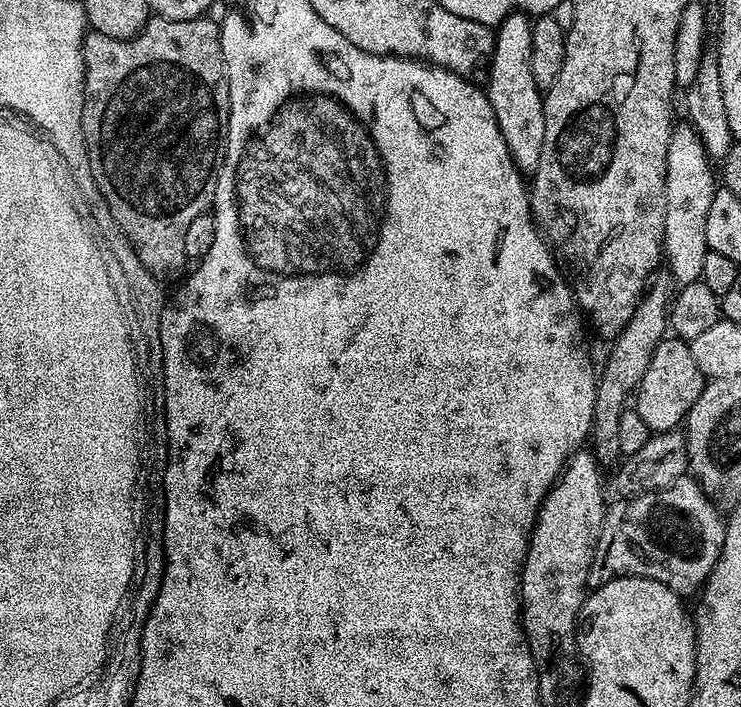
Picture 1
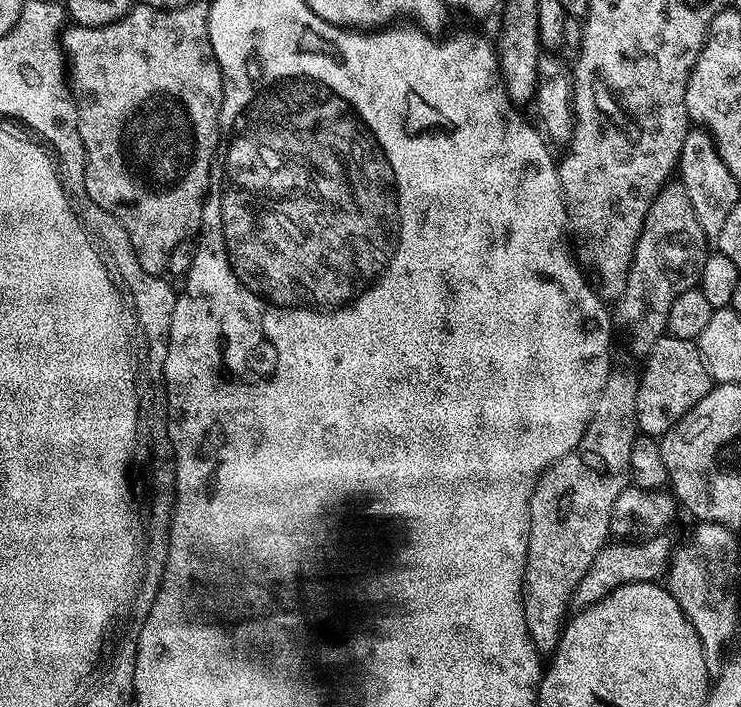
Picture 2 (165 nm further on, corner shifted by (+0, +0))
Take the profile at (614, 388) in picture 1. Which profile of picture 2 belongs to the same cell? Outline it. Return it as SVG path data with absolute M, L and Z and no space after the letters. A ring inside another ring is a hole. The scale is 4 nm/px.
M673 178L662 186L654 202L650 202L650 210L646 210L646 222L630 262L626 290L618 301L619 323L621 320L632 331L632 344L640 354L647 354L656 339L667 333L670 306L674 306L678 294L686 294L686 290L699 285L702 266L709 255L710 240L698 226L686 186Z

